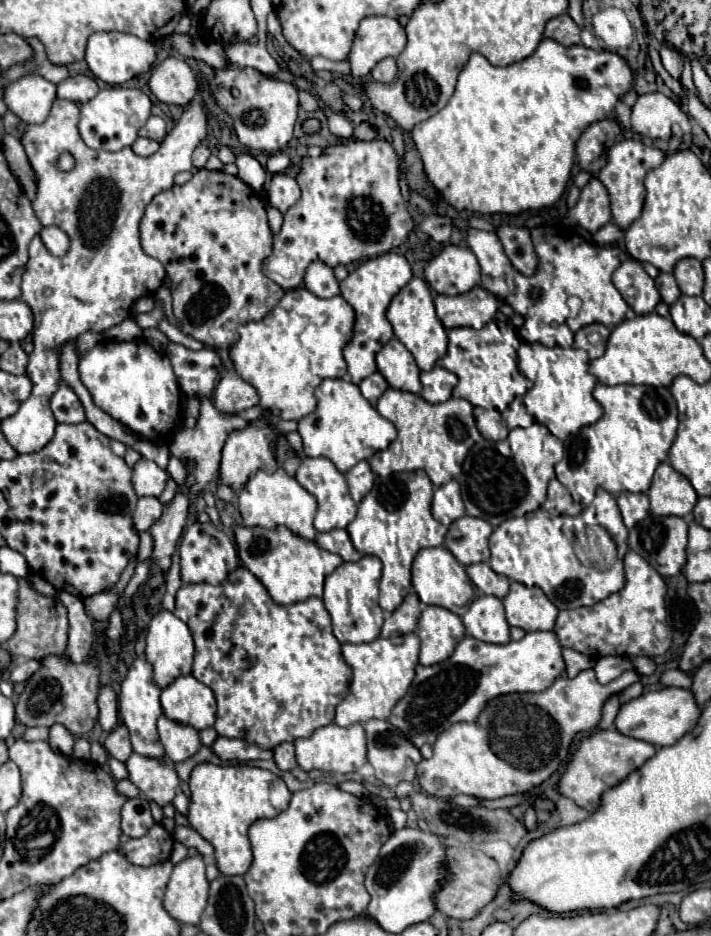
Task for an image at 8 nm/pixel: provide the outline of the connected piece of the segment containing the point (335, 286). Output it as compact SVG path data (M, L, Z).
M313 262L307 268L303 282L319 298L333 298L339 294L339 282L333 276L333 268L325 262Z

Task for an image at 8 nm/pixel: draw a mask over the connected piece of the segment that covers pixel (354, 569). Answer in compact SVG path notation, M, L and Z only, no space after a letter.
M363 556L359 562L343 562L325 578L323 602L333 620L333 634L341 644L363 644L379 638L383 626L383 610L379 606L379 578L381 560L377 556Z

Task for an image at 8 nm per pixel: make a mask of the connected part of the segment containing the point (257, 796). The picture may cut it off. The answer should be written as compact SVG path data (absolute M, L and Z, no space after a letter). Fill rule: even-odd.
M201 762L193 768L189 778L191 804L189 804L189 824L215 848L217 868L225 876L243 876L253 860L251 842L247 830L255 820L275 818L281 814L291 800L291 792L285 782L269 770L245 764L211 764Z

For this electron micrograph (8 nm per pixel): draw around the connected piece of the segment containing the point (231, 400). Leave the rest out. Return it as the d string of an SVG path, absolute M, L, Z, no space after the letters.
M233 368L225 372L221 382L217 384L217 392L213 394L213 404L219 412L235 414L245 408L259 404L257 390L245 382Z

